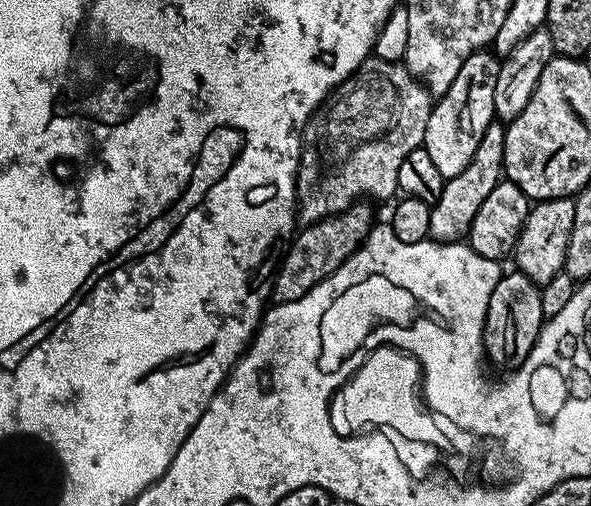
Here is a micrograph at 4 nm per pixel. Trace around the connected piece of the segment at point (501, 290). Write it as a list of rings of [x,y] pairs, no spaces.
[[[516,270],[506,271],[499,279],[487,306],[485,319],[485,355],[488,363],[516,366],[535,346],[541,325],[547,317],[541,305],[541,289],[531,278]]]

